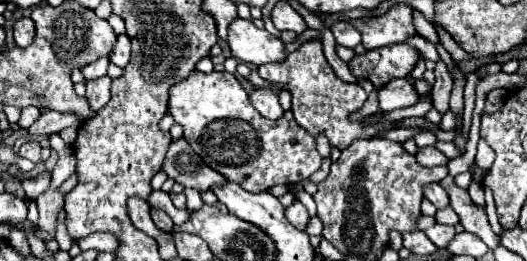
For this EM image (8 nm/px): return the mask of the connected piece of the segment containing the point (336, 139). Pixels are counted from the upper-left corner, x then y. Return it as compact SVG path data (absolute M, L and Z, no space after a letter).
M311 40L303 44L297 52L297 56L287 56L285 62L271 62L257 68L261 78L269 82L279 82L285 86L285 90L293 96L293 114L299 126L303 126L311 136L317 136L323 132L331 146L337 146L339 150L347 148L357 138L373 138L379 132L385 132L393 126L393 122L377 122L369 128L363 128L361 122L351 122L349 114L359 110L363 102L367 100L365 90L357 84L347 84L341 78L335 76L331 66L327 64L327 58L323 56L323 44L319 40Z

